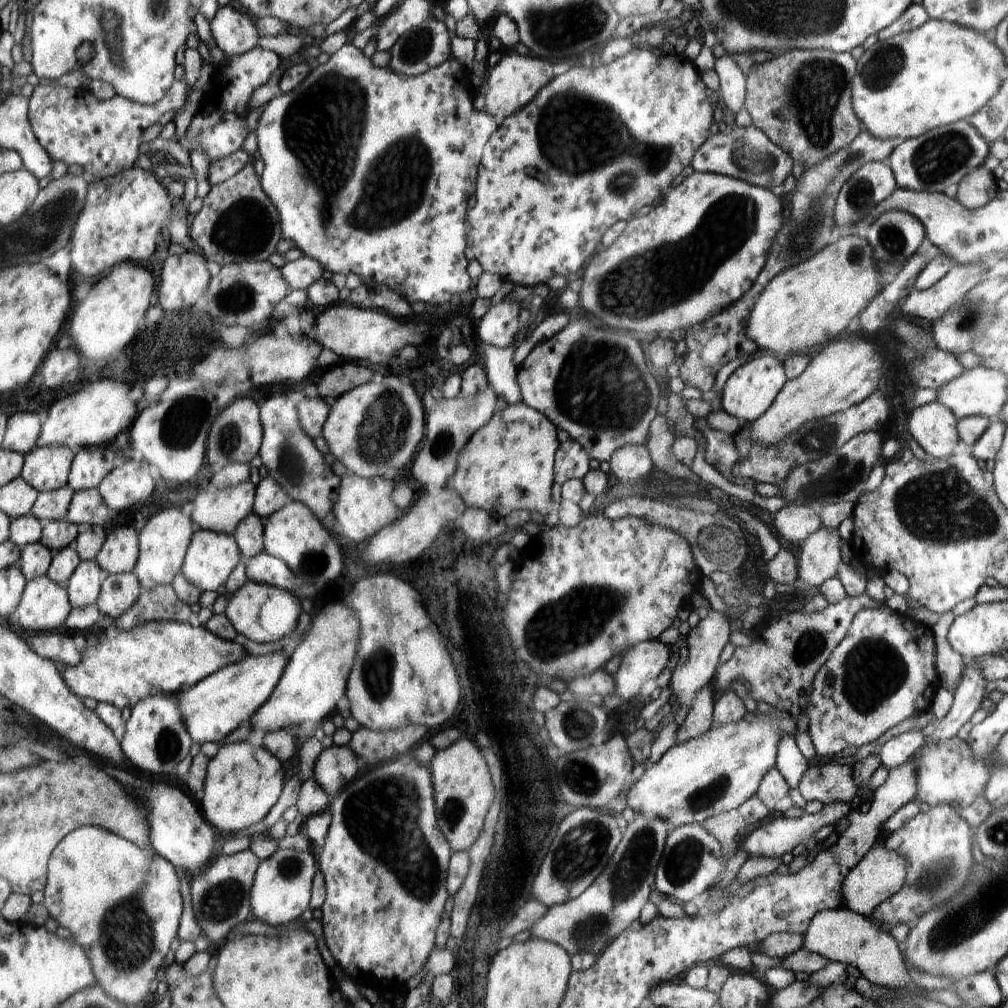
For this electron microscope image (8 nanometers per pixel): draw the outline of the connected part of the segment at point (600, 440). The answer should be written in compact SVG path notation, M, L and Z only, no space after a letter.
M578 316L578 318L572 318L570 324L555 334L554 338L550 338L550 340L546 340L546 342L542 342L542 344L538 344L536 348L533 348L522 364L516 367L517 384L519 390L522 392L523 402L533 410L538 410L542 415L546 415L560 430L568 432L570 439L578 442L582 448L584 448L590 460L596 459L599 460L600 463L603 461L608 462L614 457L616 452L624 446L642 446L644 442L648 440L651 434L651 424L656 418L656 406L658 406L658 402L660 402L660 388L658 388L654 376L650 374L650 370L646 368L644 354L642 354L640 344L638 344L638 340L636 340L634 336L628 336L628 334L624 334L624 332L610 332L610 336L608 336L608 330L606 330L604 324L602 324L602 328L598 328L598 326L594 326L588 318Z

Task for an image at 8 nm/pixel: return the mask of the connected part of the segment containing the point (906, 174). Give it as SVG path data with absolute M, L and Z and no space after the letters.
M965 119L899 142L887 163L898 180L899 189L944 194L948 186L956 184L957 187L974 168L982 167L988 152L986 140Z

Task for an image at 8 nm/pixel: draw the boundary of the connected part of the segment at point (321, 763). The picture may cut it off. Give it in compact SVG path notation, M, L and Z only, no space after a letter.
M349 746L323 748L315 765L314 778L322 786L330 798L334 798L350 780L354 780L358 772L356 756Z

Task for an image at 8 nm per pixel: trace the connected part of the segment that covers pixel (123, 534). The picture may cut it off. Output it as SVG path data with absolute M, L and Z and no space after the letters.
M118 528L110 533L97 560L107 574L135 573L141 556L141 532Z

